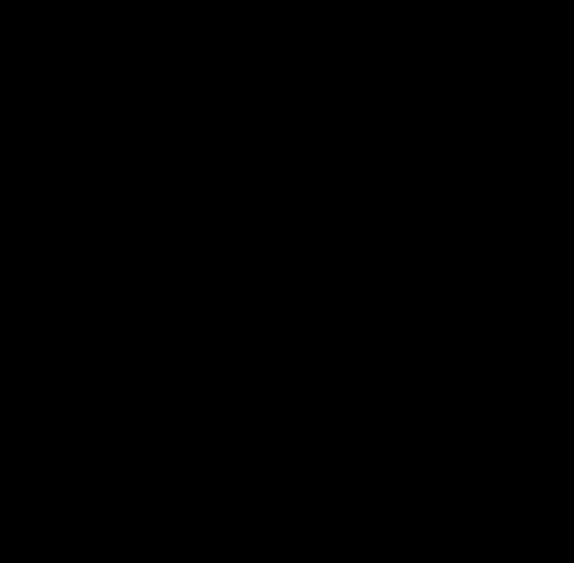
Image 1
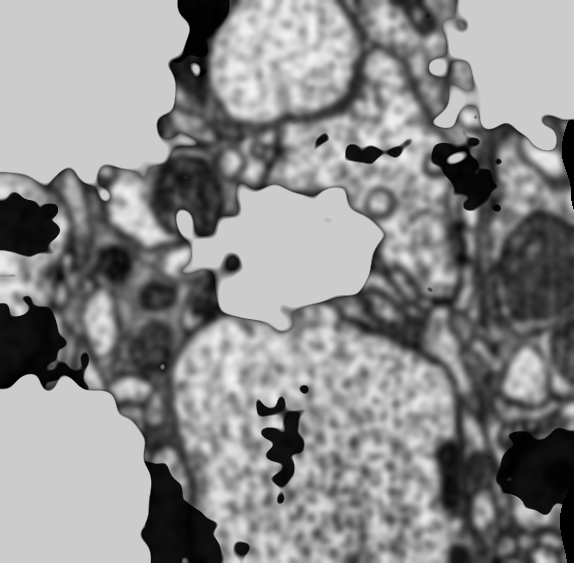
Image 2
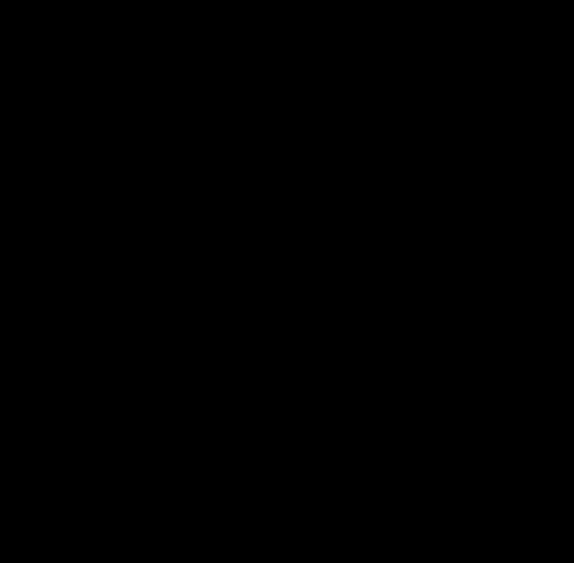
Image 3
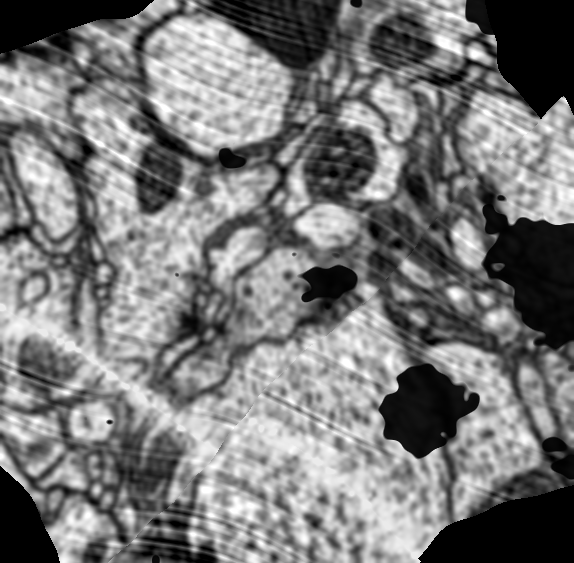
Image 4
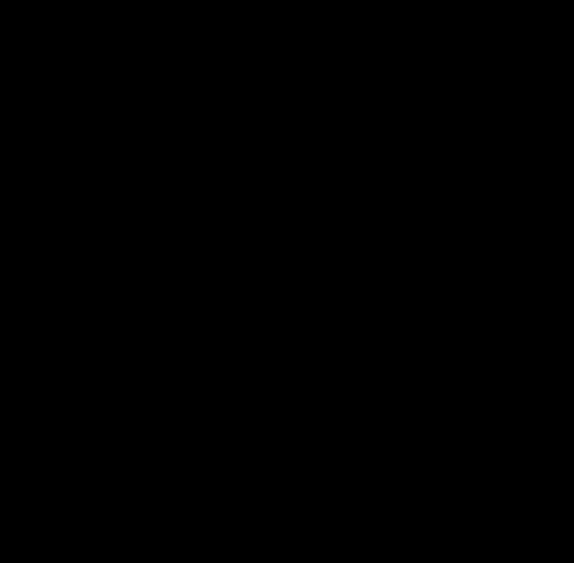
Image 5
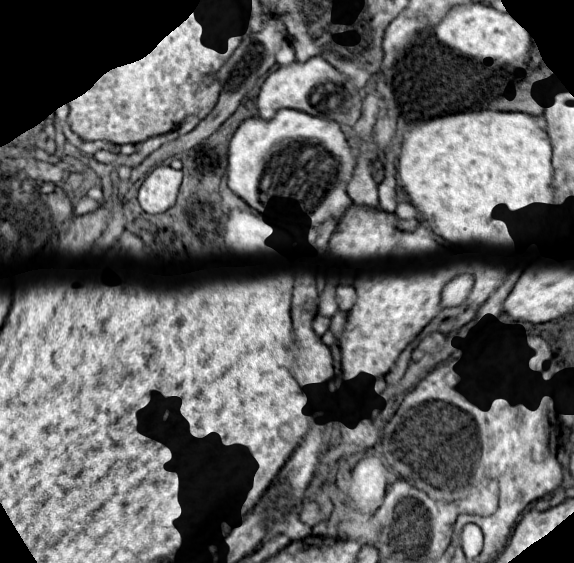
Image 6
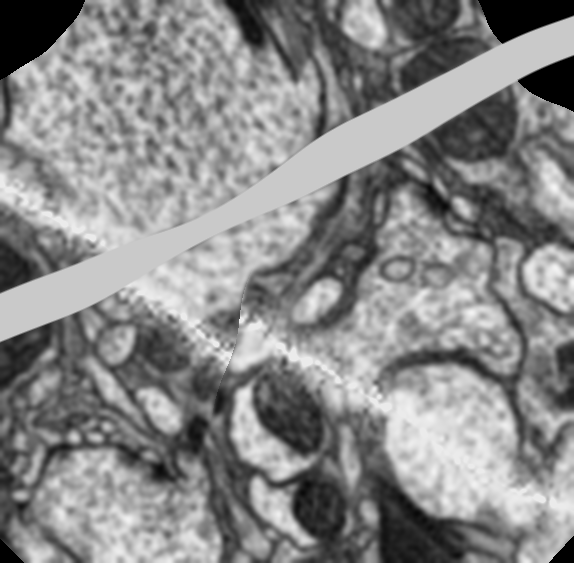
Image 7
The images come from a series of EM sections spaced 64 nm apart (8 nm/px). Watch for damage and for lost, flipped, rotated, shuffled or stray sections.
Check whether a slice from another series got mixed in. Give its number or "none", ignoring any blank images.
none

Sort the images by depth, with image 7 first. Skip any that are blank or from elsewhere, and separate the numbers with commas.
7, 2, 6, 4

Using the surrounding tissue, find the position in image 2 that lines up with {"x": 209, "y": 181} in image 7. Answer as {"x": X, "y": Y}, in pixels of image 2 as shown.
{"x": 321, "y": 395}

